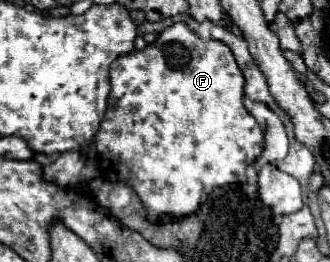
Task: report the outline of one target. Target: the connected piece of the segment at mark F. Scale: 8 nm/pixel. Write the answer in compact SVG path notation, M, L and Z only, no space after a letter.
M174 23L144 49L120 55L110 65L110 85L108 111L94 137L96 151L102 159L110 161L116 173L114 181L134 189L146 209L146 221L160 223L166 215L184 219L198 213L214 189L226 183L247 182L246 167L260 157L264 137L260 125L242 103L244 75L228 45L222 41L202 41L184 23Z

